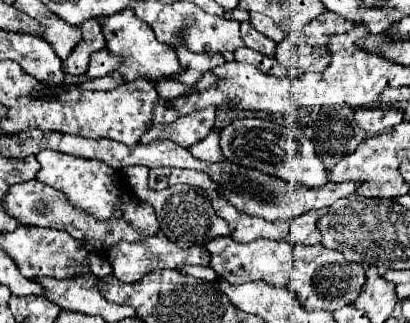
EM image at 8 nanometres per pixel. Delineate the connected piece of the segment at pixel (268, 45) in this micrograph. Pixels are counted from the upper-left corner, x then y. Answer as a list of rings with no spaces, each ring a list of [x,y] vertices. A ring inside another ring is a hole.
[[[244,21],[240,25],[240,29],[242,29],[242,39],[244,39],[246,47],[250,47],[254,51],[260,51],[264,55],[270,55],[270,57],[276,53],[276,43],[272,39],[264,37],[262,33],[258,33],[248,21]]]

